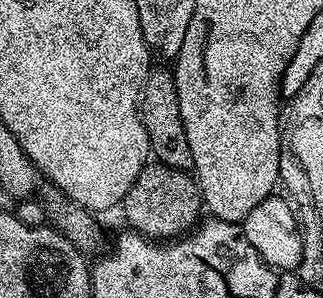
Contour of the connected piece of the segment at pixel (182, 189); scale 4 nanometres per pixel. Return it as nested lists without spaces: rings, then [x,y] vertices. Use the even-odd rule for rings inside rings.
[[[149,162],[138,174],[132,189],[125,194],[122,211],[131,231],[140,232],[149,240],[167,242],[191,232],[201,219],[200,185],[183,168]]]

